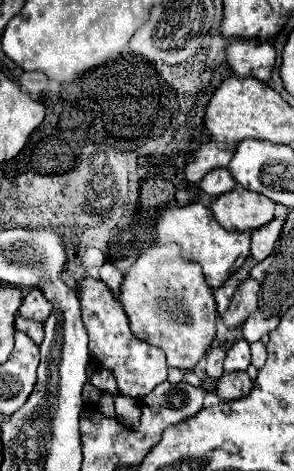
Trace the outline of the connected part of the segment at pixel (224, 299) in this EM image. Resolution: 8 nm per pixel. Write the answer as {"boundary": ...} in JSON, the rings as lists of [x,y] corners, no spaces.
{"boundary":[[[244,264],[244,268],[240,268],[240,272],[236,272],[236,276],[232,276],[232,280],[228,280],[228,284],[224,284],[224,288],[214,290],[214,300],[216,300],[216,310],[222,316],[236,292],[236,284],[240,280],[244,280],[244,276],[248,276],[248,264]]]}

